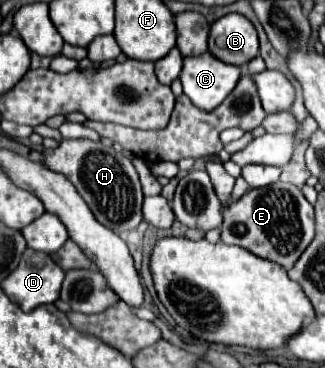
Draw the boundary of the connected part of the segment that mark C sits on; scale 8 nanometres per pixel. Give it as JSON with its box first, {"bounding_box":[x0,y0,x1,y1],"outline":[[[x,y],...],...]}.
{"bounding_box":[180,52,240,110],"outline":[[[204,52],[202,56],[184,58],[180,82],[184,94],[200,110],[214,110],[234,90],[240,80],[240,68],[222,64],[222,60]]]}

